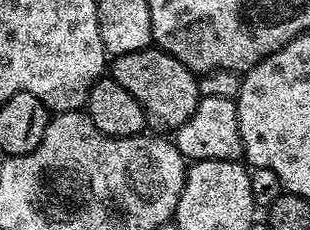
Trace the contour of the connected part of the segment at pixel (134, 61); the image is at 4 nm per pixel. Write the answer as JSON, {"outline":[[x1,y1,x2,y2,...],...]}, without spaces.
{"outline":[[159,48,115,55,110,62,110,77,122,84,122,88,126,88,126,92,130,92,138,104,142,104,149,127,165,126,168,132,174,132,186,124,186,120,190,120,202,97,197,75]]}

